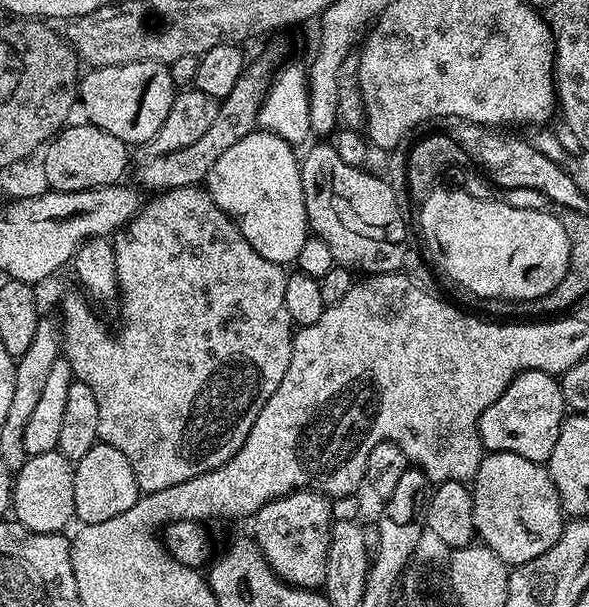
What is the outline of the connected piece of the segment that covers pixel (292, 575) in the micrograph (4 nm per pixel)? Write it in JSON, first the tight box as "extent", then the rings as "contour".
{"extent":[253,489,332,589],"contour":[[[300,489],[269,501],[253,516],[253,538],[284,583],[312,589],[323,587],[331,544],[331,505],[332,500],[321,492]]]}

